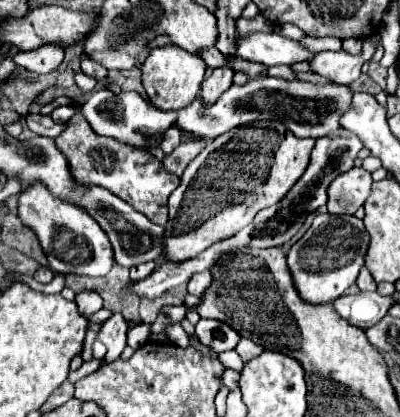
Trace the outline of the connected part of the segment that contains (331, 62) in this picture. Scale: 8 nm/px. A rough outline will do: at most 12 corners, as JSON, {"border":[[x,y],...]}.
{"border":[[366,38],[360,56],[318,52],[310,68],[330,82],[352,84],[380,44]]}

